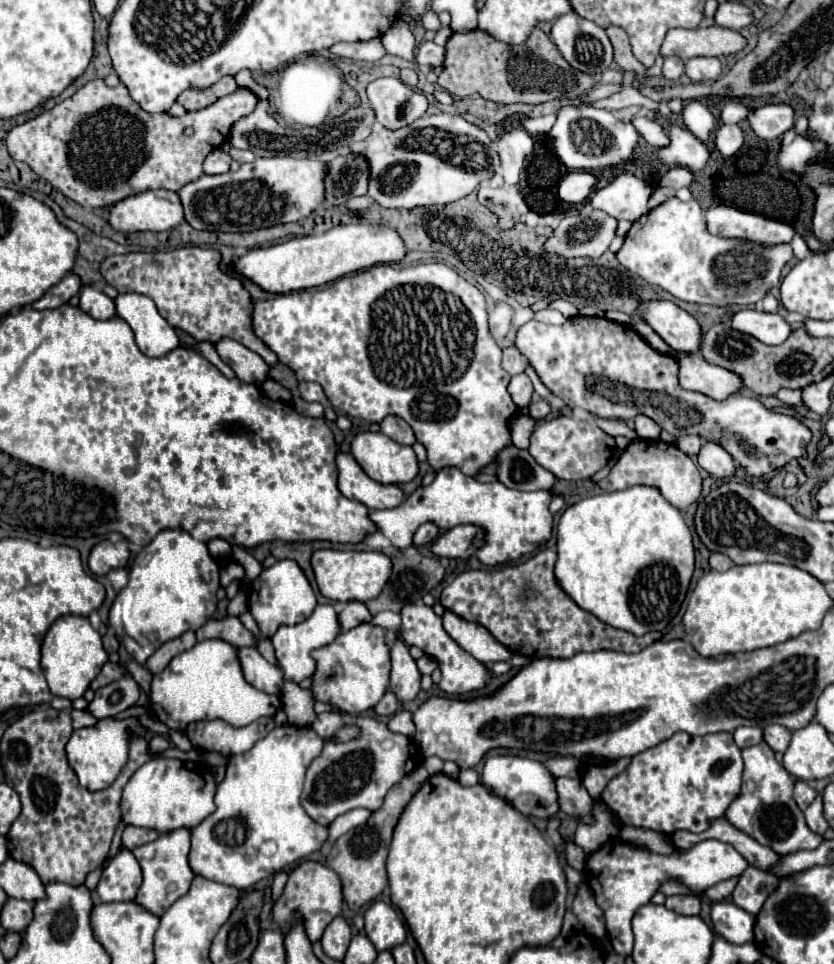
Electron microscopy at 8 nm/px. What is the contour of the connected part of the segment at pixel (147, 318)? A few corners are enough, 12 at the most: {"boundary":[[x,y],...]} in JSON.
{"boundary":[[148,296],[114,298],[116,314],[130,324],[146,356],[180,346],[174,328]]}

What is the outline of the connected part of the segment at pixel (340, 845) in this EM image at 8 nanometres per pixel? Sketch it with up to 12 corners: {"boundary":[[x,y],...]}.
{"boundary":[[424,766],[392,788],[364,826],[328,854],[346,904],[358,912],[386,886],[386,856]]}

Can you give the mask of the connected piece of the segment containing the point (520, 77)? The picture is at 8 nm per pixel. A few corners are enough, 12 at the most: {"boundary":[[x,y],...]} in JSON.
{"boundary":[[540,28],[454,32],[438,84],[498,104],[574,100],[596,78]]}

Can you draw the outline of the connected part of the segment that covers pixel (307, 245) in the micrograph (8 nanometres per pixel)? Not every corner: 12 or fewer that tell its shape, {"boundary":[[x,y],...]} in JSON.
{"boundary":[[336,226],[240,256],[276,294],[406,256],[398,230]]}

